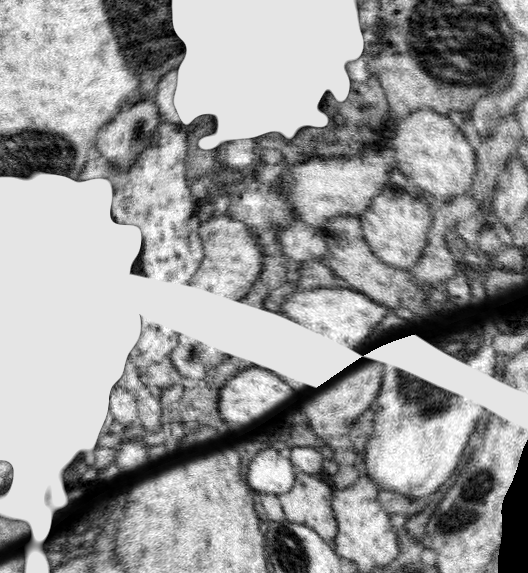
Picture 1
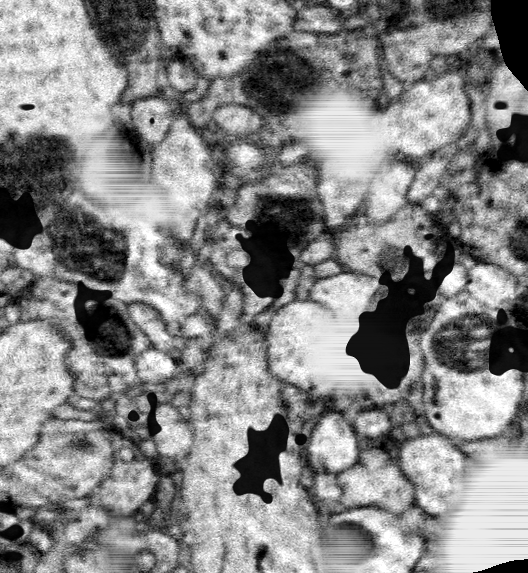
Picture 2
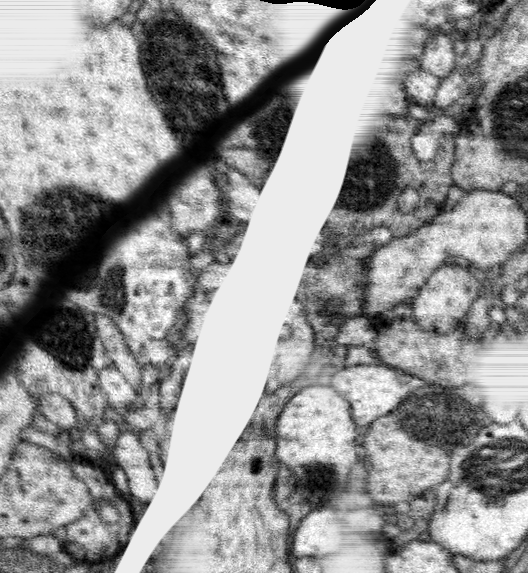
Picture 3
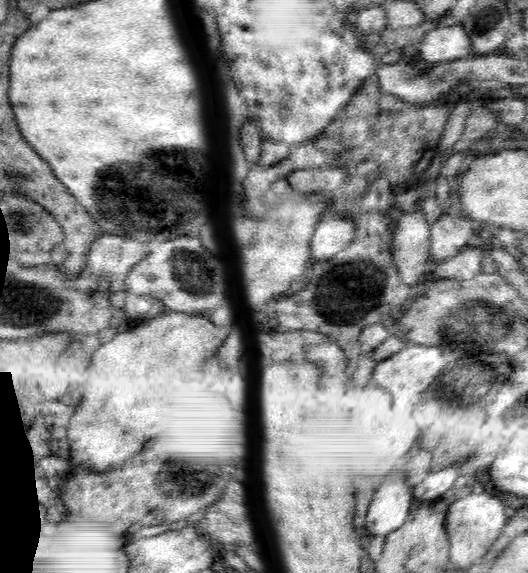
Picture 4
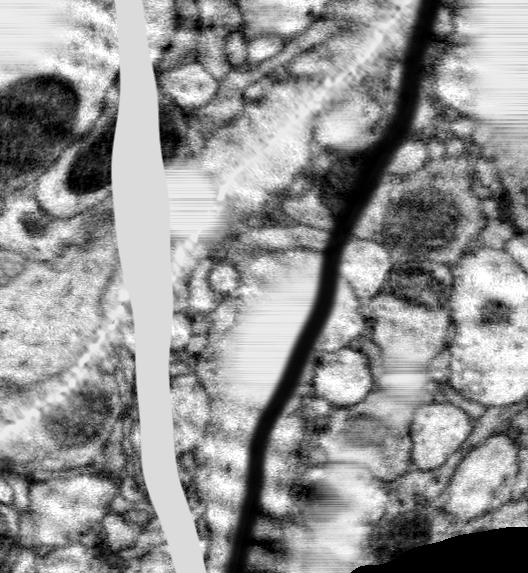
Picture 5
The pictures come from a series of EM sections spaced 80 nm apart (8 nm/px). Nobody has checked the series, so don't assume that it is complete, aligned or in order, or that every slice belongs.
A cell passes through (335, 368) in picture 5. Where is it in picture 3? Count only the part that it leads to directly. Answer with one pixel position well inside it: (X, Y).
(321, 533)

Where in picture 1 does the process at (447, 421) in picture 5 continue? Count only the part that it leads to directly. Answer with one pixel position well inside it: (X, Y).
(365, 534)

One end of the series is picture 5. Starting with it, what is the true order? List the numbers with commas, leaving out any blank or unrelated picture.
5, 4, 2, 3, 1

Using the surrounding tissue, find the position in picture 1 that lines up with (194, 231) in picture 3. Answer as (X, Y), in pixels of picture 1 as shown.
(196, 190)

